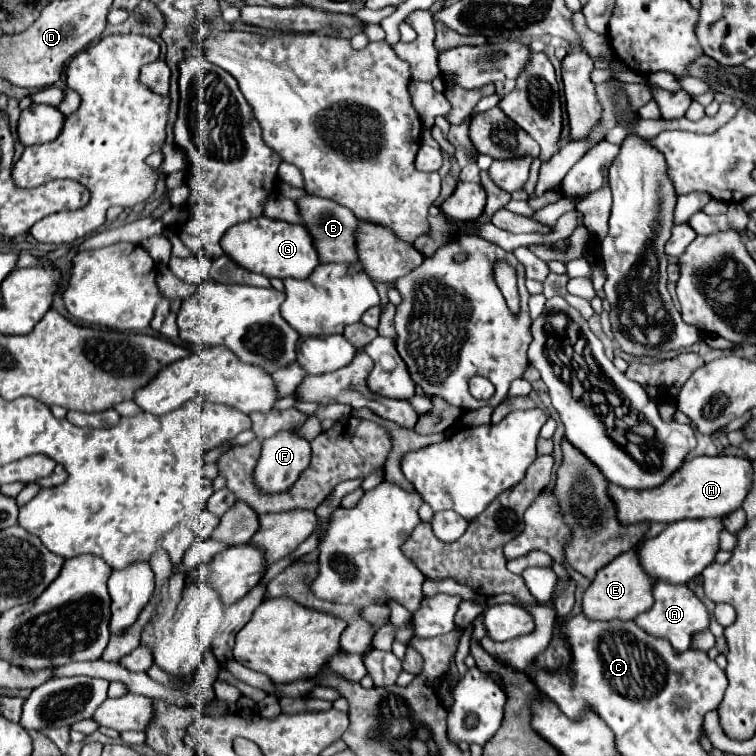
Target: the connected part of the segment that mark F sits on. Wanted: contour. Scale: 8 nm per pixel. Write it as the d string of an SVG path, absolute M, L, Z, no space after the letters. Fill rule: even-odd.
M279 432L273 438L263 440L261 456L257 460L257 466L253 470L253 484L261 494L281 494L287 492L295 480L301 476L301 472L309 466L311 448L307 440L299 438L295 432Z

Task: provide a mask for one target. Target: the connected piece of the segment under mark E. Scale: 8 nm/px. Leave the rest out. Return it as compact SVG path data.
M633 548L597 572L595 580L583 594L583 614L589 620L633 620L637 614L653 606L653 584L655 582L641 570Z

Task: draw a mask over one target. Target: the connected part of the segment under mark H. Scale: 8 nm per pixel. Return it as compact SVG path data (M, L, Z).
M711 456L711 458L691 458L691 462L683 462L683 466L667 480L665 484L653 490L623 490L615 484L609 486L609 494L617 504L617 516L621 524L635 522L663 522L671 524L687 518L715 518L727 516L741 508L747 492L753 488L753 464L741 456Z

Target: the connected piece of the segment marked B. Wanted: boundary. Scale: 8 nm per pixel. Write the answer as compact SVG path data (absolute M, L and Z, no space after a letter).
M305 194L301 198L295 200L297 208L299 208L299 216L303 220L303 226L307 228L307 232L313 238L313 246L319 254L319 262L345 262L345 264L353 264L359 260L357 254L357 228L359 228L359 220L355 218L355 214L349 212L349 208L335 204L335 200L327 200L315 194Z

